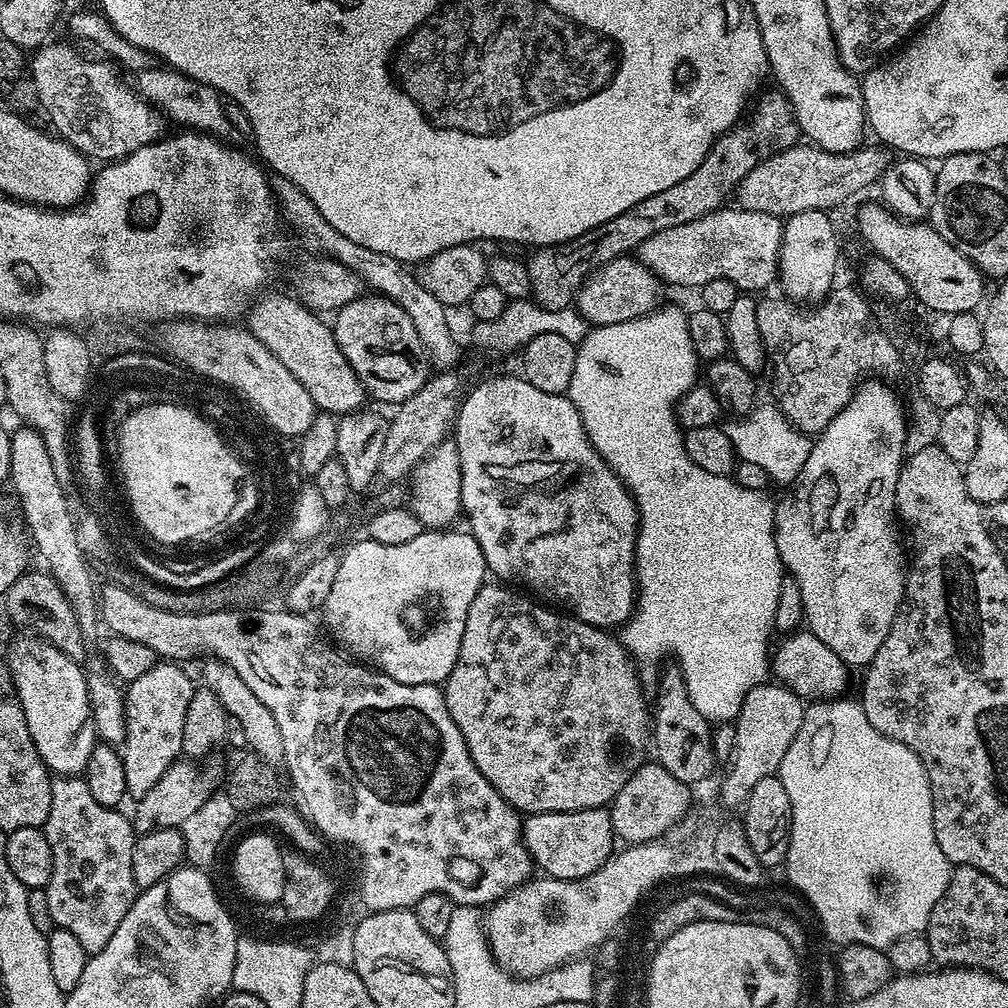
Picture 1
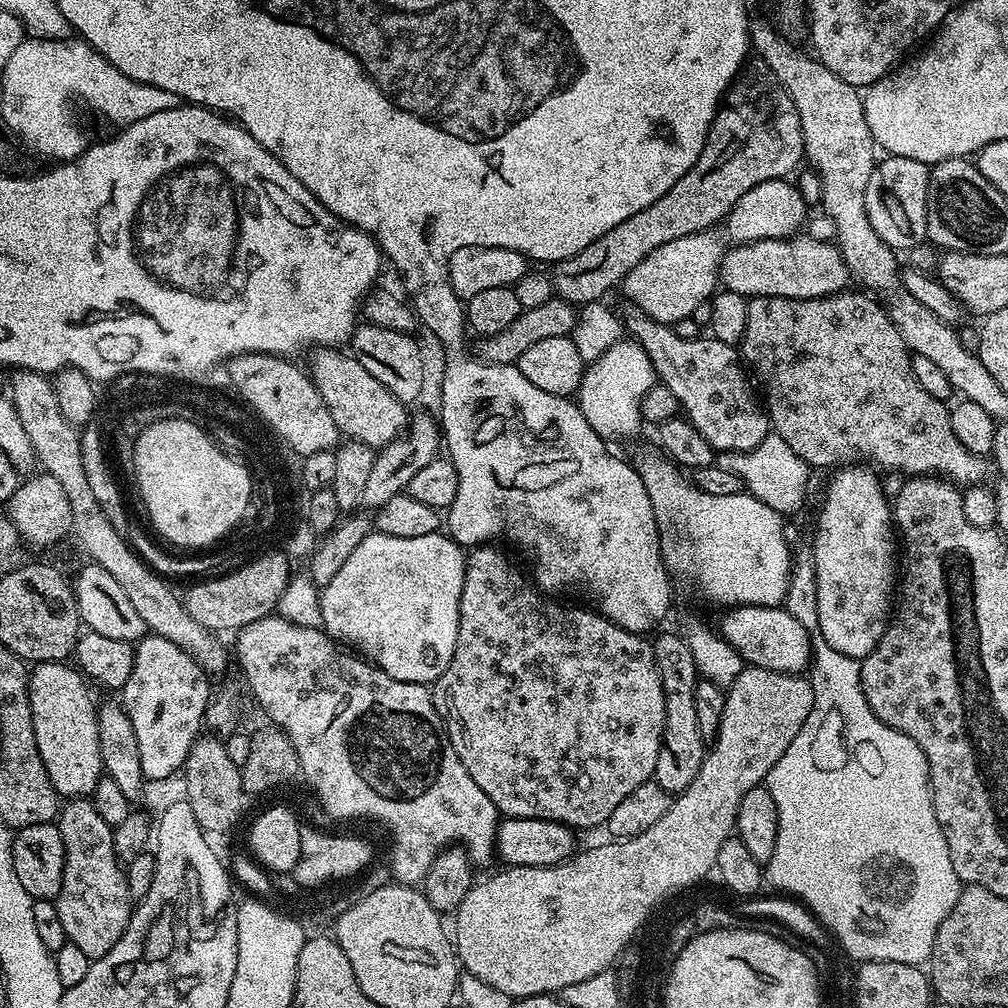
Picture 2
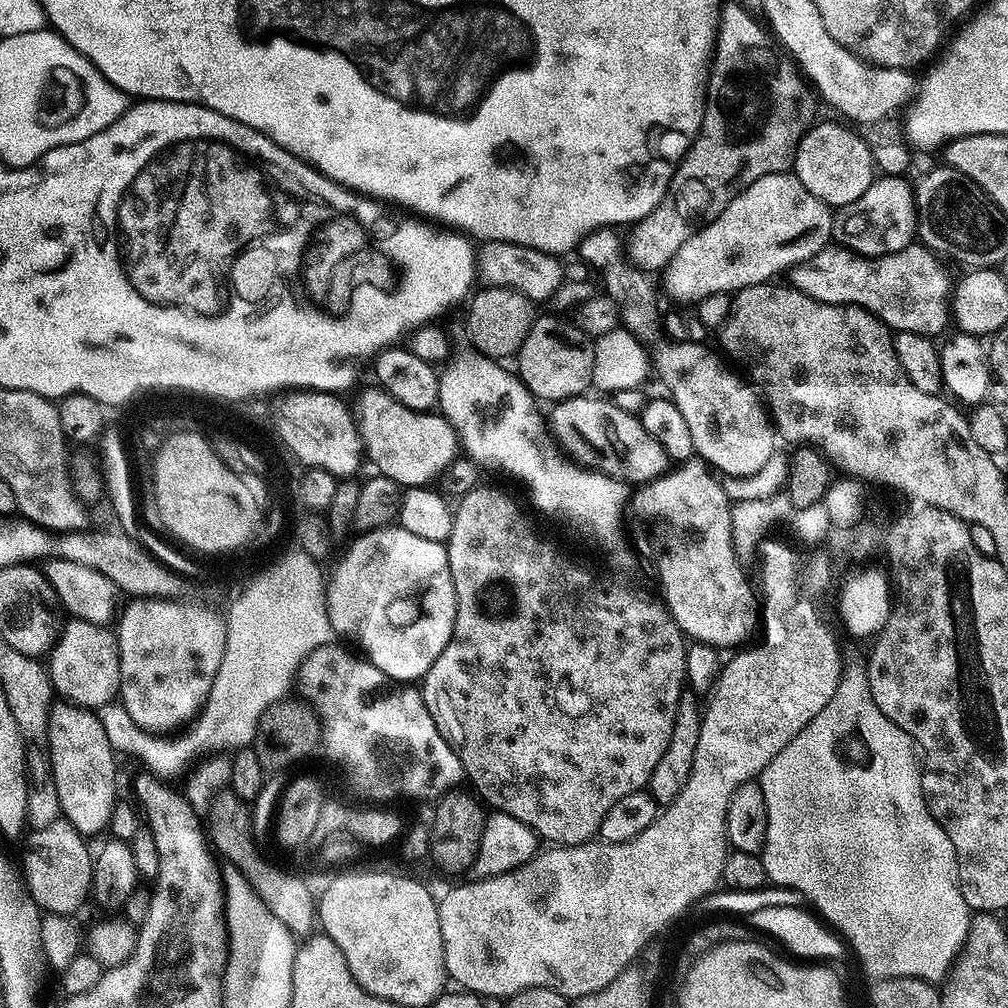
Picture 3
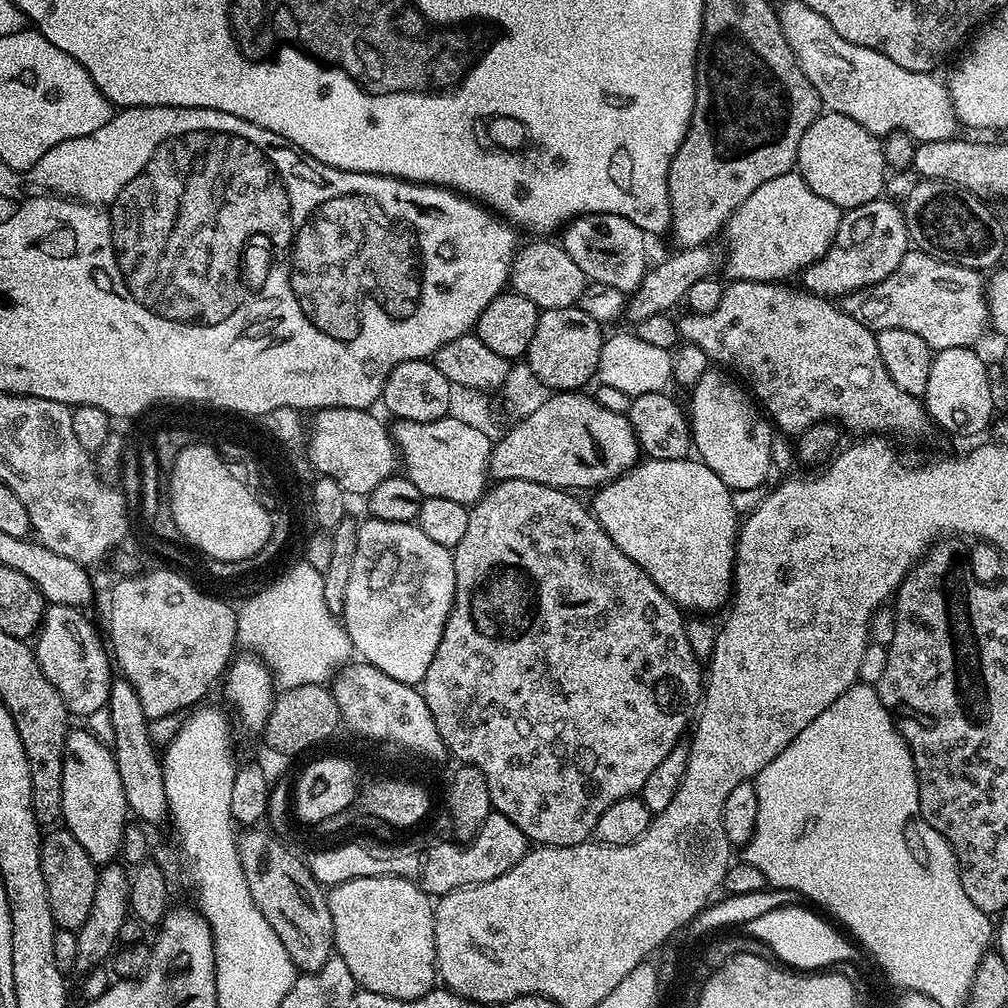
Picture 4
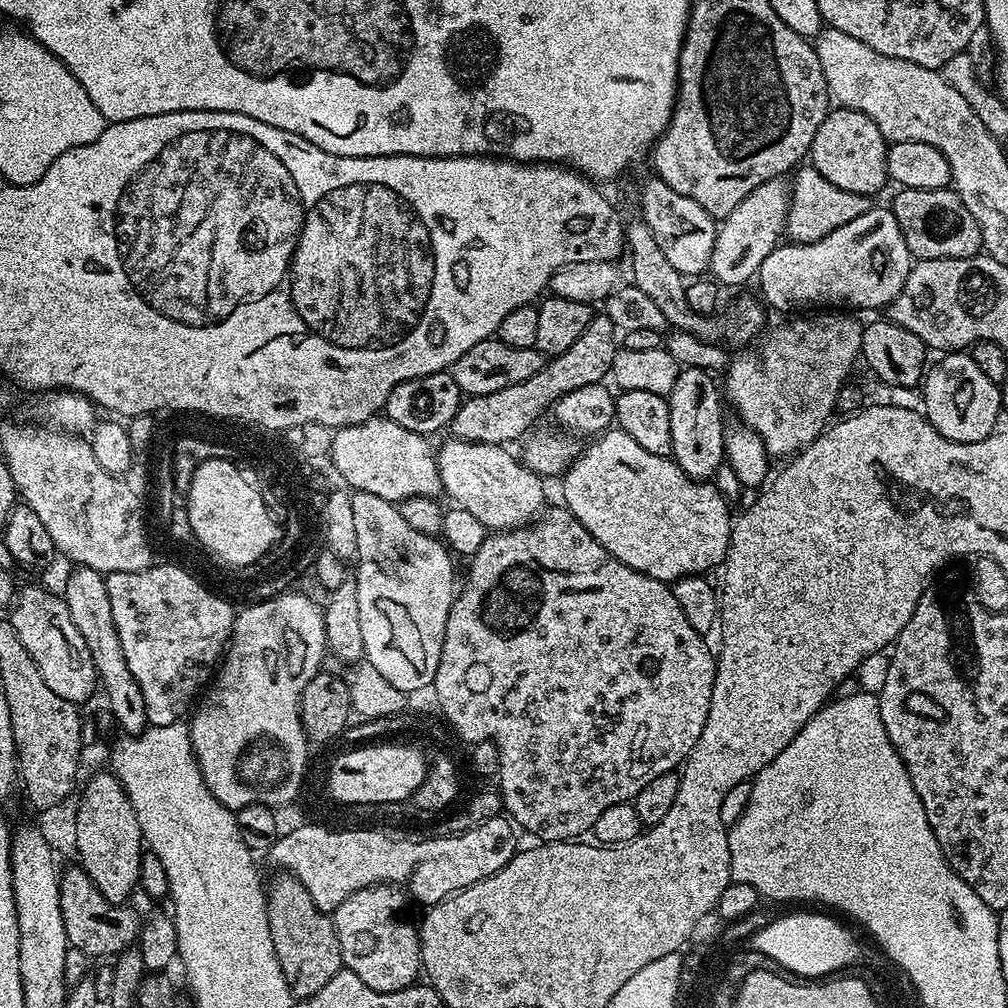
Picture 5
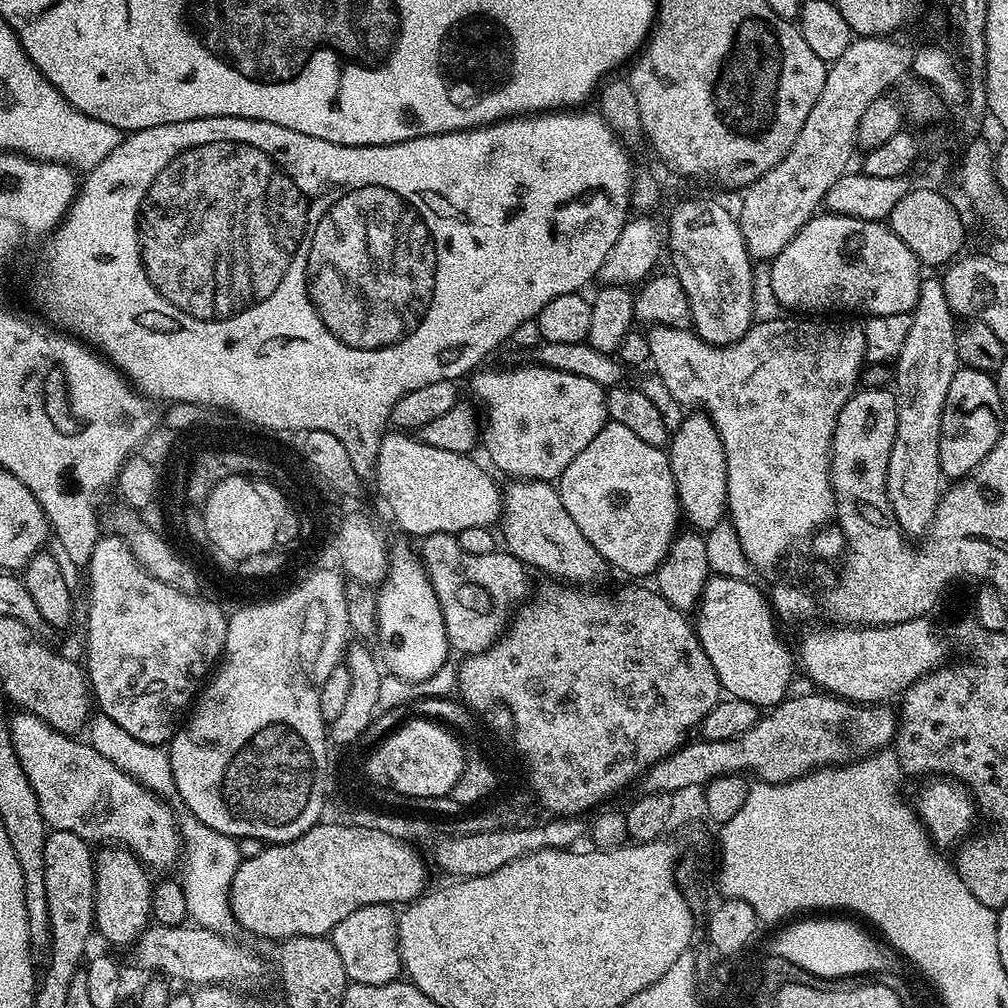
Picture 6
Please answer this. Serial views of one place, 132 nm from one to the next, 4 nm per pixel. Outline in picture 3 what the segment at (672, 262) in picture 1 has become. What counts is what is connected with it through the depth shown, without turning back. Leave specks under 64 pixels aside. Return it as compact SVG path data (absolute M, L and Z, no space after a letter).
M913 242L898 250L892 256L858 256L843 246L827 246L815 257L791 269L791 287L797 288L802 294L827 304L854 304L873 312L889 329L896 332L913 332L929 338L936 335L950 324L950 281L940 269L941 261L923 243Z

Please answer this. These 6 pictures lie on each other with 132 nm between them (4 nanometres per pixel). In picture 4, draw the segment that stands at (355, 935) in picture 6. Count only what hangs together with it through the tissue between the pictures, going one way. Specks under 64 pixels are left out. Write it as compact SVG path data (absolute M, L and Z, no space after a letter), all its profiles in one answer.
M360 876L335 885L327 893L328 909L332 919L332 942L335 955L350 966L350 974L366 990L399 1000L417 1000L432 991L438 980L436 971L436 943L433 901L419 883L403 876Z

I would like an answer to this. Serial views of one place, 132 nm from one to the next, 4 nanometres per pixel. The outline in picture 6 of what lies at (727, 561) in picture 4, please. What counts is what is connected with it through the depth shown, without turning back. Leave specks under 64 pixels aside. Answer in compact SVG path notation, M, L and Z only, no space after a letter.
M609 422L594 442L590 442L590 446L586 446L570 466L566 466L558 481L558 491L562 506L566 506L566 514L574 518L586 542L590 542L590 546L594 546L594 550L598 550L613 569L617 568L628 576L651 577L662 561L668 559L672 539L682 524L682 513L680 499L676 497L674 474L664 448L646 446L646 442L626 430L626 426Z

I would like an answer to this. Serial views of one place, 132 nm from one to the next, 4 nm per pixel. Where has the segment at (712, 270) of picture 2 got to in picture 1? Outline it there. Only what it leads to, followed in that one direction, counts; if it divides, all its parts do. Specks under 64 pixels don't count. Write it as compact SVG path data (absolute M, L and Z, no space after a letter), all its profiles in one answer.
M631 255L619 256L617 260L601 266L584 281L576 294L574 307L589 325L597 328L614 326L618 322L630 322L630 318L645 316L647 312L655 312L661 303L660 288L661 281L656 279L650 269L642 266L639 260Z

